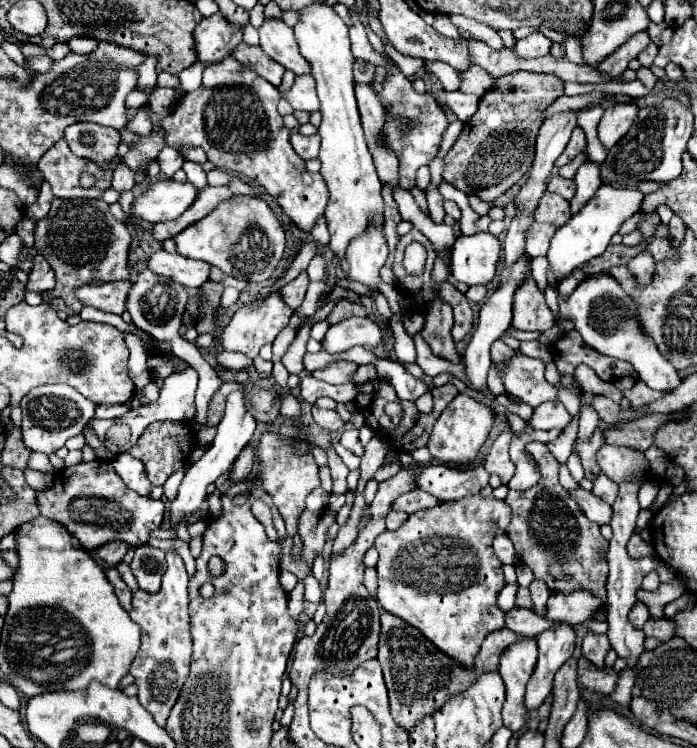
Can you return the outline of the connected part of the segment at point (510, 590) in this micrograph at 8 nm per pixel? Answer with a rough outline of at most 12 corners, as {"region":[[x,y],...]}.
{"region":[[504,585],[498,593],[502,611],[514,609],[518,585]]}

